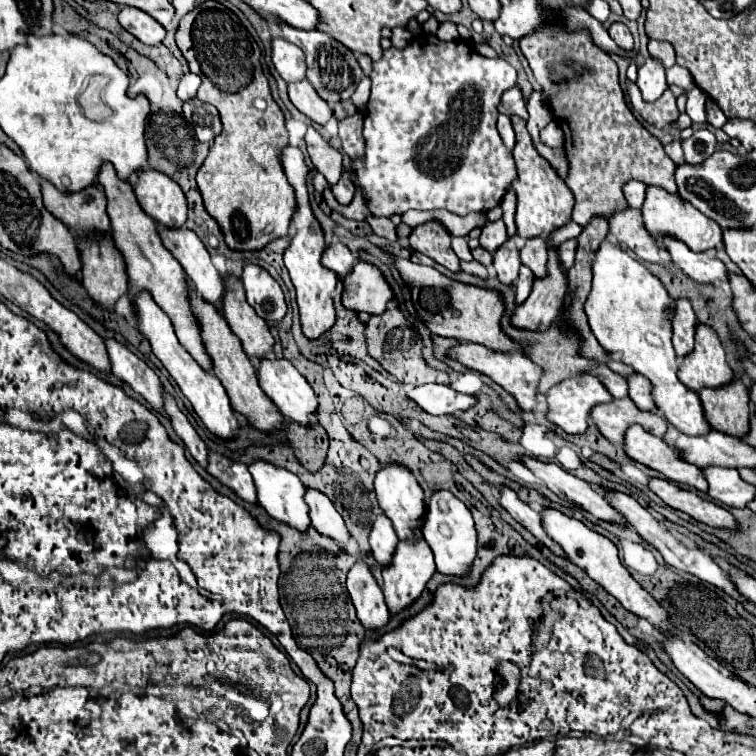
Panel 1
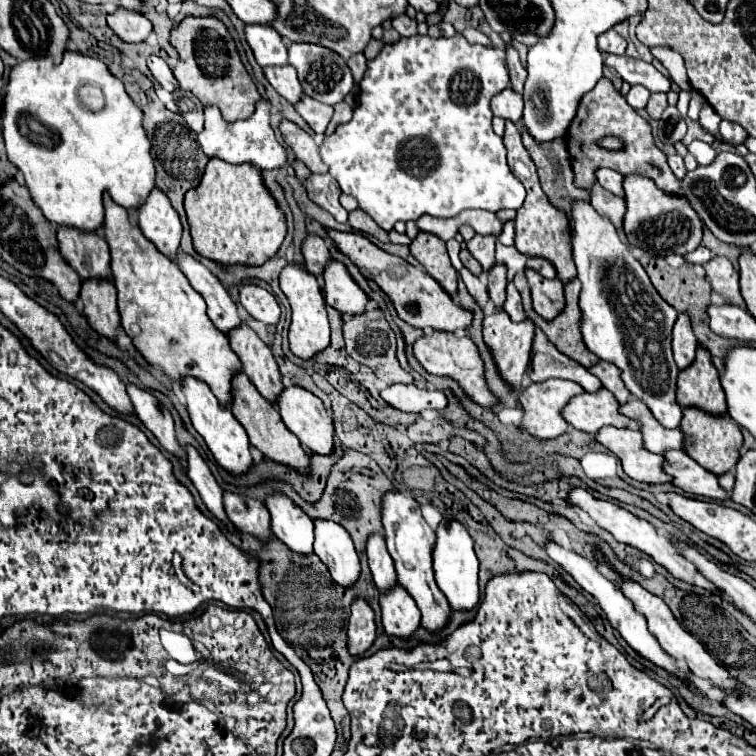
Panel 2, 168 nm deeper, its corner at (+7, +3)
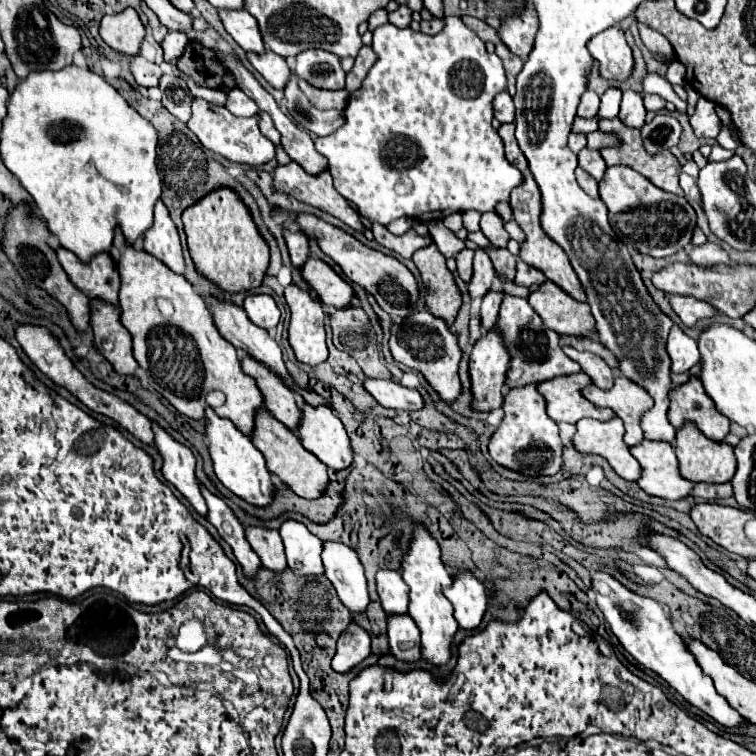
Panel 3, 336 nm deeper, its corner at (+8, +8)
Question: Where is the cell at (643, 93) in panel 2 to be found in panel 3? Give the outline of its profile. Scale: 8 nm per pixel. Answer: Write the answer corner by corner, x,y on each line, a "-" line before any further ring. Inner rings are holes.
626,90
624,96
622,96
618,116
620,116
620,120
624,120
626,126
642,128
644,118
646,118
646,108
644,108
644,102
642,102
642,94
634,92
634,90

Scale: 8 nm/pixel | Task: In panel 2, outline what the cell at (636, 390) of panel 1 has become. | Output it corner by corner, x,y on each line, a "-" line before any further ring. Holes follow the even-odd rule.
599,361
599,363
595,363
593,367
589,367
589,371
591,371
595,377
599,377
601,385
603,385
605,389
609,389
621,405
627,403
627,399
629,399
631,393
627,391
625,383
621,381
621,371
619,371
617,367
613,367
613,363

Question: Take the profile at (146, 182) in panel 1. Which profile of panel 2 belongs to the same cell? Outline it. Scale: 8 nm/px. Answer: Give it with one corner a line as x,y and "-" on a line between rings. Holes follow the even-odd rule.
153,189
147,201
137,213
137,225
141,233
171,261
179,251
181,241
181,221
177,211
171,207
171,201
159,189

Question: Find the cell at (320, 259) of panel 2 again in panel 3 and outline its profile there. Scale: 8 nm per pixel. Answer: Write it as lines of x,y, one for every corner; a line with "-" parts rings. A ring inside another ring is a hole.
284,232
284,238
286,238
286,244
288,244
288,250
290,250
290,258
292,258
292,264
294,266
302,266
308,256
310,256
310,240
308,236
304,236
304,232

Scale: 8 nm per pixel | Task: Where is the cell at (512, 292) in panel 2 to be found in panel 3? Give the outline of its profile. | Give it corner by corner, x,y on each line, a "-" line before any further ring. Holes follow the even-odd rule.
506,294
502,300
502,306
500,306
498,326
504,328
504,332
506,332
504,338
508,338
508,352
512,354
512,362
510,362
510,370
508,370
508,378
506,378
506,384
510,388
582,372
580,366
576,366
576,362
572,362
560,348
558,334
554,330
544,328
540,316
532,310
532,306
528,304
526,298

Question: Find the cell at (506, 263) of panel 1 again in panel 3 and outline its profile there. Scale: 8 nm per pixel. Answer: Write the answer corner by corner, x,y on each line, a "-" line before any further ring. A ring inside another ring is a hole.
490,290
484,300
482,300
482,310
480,310
480,316
482,316
482,328
484,330
490,330
496,320
498,320
498,308
502,304
502,298
504,298
504,290

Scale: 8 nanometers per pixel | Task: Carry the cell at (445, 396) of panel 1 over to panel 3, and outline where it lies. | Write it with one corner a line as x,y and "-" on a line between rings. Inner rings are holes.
366,380
364,388
376,398
378,404
384,408
394,408
394,410
406,410
414,412
424,408
424,398
418,390
406,388
398,382
392,380

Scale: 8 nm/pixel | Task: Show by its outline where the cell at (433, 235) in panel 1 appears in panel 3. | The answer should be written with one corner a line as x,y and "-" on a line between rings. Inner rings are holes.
432,242
432,244
416,250
412,260
418,266
422,282
428,290
426,306
430,308
430,312
434,316
444,318
450,324
460,310
462,294
454,282
452,272
446,266
444,254

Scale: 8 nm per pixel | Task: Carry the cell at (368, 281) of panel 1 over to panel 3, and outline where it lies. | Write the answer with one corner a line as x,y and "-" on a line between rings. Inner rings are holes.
308,258
308,262
302,266
302,276
318,292
318,298
324,306
332,306
338,310
350,306
354,288
346,280
342,280
324,260

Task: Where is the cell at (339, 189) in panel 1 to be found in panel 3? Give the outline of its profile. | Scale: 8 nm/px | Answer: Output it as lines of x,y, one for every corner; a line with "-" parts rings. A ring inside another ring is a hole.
290,162
274,170
274,188
278,192
294,196
304,204
310,204
336,216
354,230
364,230
364,224
360,222
358,214
346,204
340,194
336,194
336,188
332,186
332,176
328,172
308,174
306,170
302,170
300,164

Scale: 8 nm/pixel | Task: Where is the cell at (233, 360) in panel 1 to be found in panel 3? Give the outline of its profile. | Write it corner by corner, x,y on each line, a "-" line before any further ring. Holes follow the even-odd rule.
266,408
256,410
254,418
256,420
254,420
254,430
252,430
252,442
264,454
268,470
274,472
284,484
288,484
302,498
312,500
312,498
322,496
324,488
328,486
328,468
312,452
304,450
304,446
294,436
294,432
286,428
282,422
278,422
272,414
268,414

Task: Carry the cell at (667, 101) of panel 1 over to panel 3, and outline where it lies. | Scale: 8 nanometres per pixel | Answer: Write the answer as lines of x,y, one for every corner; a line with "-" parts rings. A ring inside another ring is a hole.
644,94
644,106
646,106
646,110
658,112
658,110
662,110
666,106
666,100
656,96
656,94

